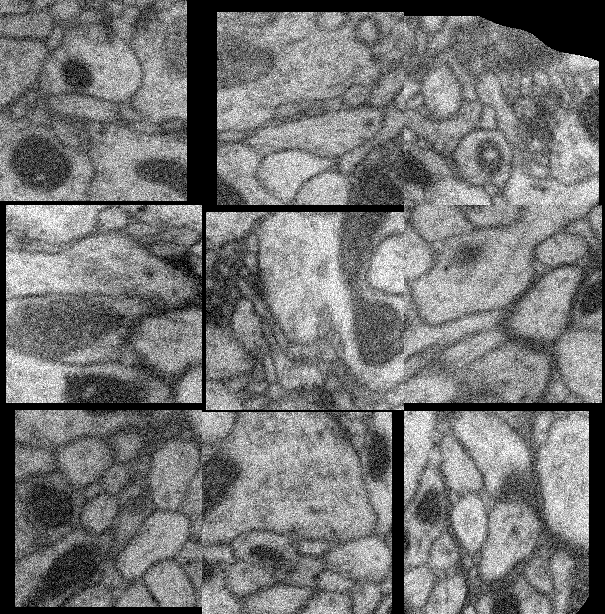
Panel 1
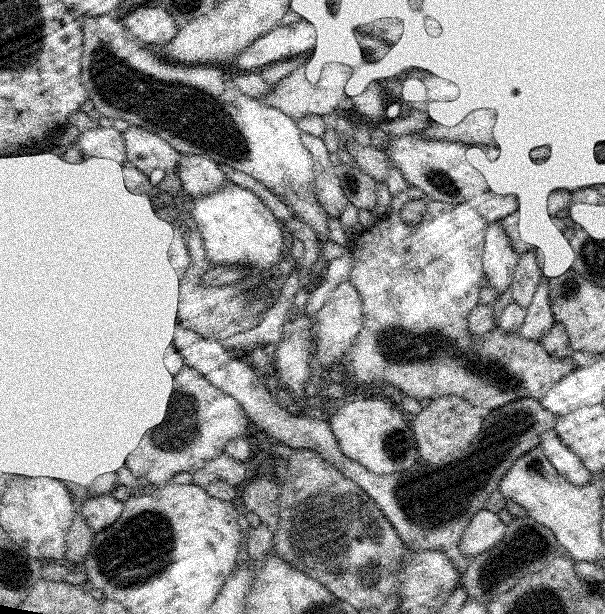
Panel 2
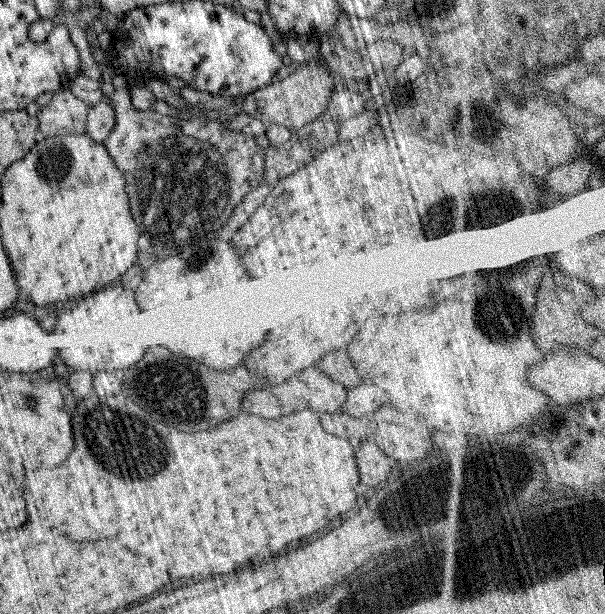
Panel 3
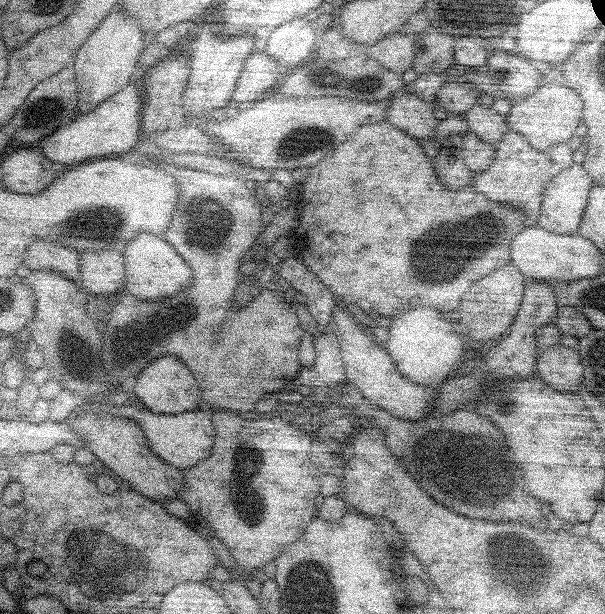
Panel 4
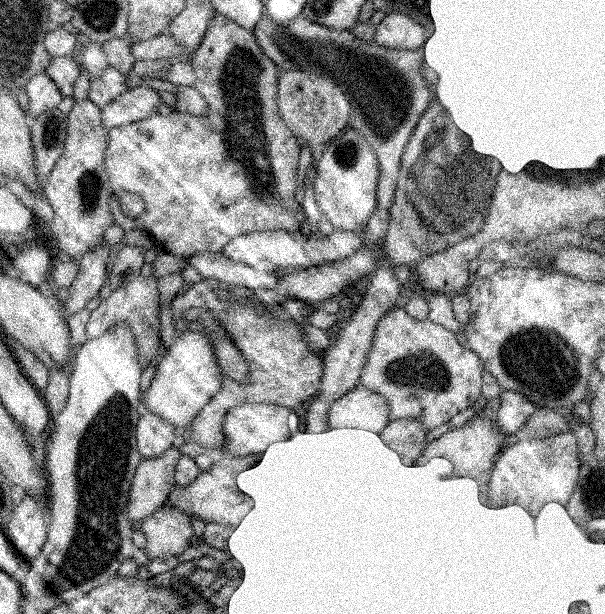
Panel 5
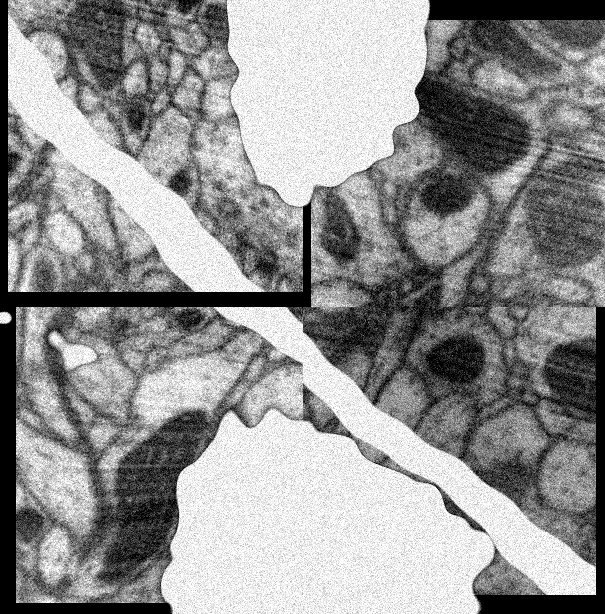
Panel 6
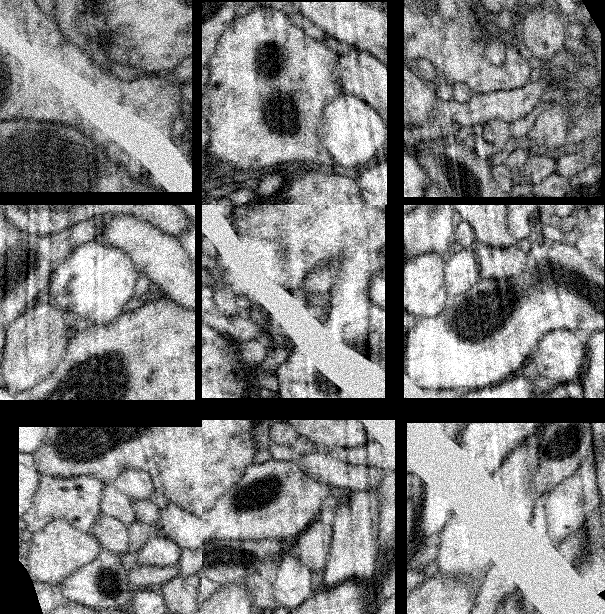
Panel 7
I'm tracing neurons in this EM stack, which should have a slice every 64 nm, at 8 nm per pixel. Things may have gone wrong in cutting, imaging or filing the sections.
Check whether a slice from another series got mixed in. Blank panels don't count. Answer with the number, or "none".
3

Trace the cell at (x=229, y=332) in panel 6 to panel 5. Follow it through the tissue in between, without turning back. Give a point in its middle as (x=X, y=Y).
(x=139, y=301)

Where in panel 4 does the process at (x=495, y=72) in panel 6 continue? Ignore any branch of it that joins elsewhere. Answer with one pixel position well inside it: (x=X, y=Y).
(x=560, y=367)

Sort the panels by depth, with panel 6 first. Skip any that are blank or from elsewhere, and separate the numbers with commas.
6, 2, 5, 7, 4, 1

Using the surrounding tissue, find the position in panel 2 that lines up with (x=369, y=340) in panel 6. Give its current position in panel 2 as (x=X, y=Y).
(x=232, y=341)

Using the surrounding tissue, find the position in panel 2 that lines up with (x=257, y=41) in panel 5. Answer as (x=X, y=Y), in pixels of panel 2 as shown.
(x=524, y=399)

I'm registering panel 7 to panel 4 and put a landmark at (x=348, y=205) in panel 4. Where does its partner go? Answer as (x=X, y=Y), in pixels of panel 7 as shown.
(x=207, y=434)

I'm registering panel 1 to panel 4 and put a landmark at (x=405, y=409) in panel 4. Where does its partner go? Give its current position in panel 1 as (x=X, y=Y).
(x=168, y=329)

